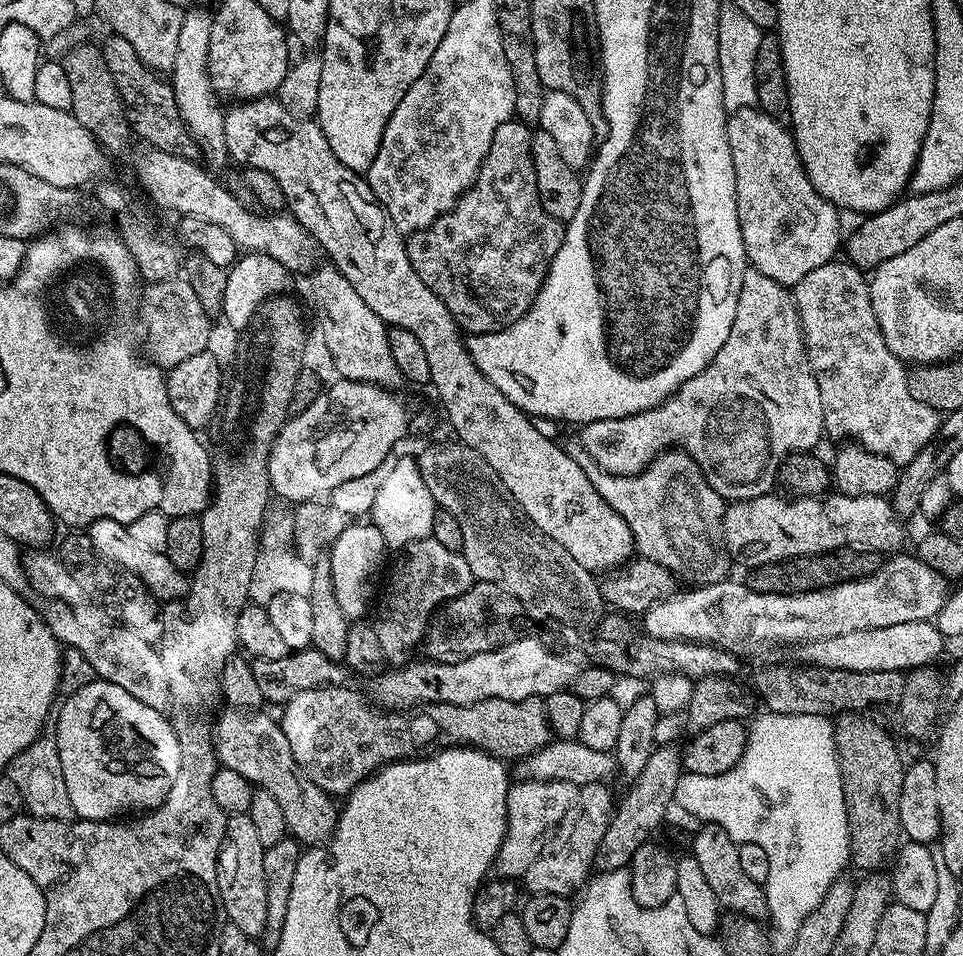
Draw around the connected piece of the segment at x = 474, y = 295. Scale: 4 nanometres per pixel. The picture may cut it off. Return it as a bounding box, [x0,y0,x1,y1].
[406,118,565,334]

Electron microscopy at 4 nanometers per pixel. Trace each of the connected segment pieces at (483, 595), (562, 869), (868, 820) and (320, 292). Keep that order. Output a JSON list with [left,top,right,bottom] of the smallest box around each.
[[422,580,529,664],[522,783,614,897],[834,714,906,874],[311,262,402,389]]

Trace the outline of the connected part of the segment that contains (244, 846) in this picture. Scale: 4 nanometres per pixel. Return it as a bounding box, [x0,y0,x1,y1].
[216,815,266,938]

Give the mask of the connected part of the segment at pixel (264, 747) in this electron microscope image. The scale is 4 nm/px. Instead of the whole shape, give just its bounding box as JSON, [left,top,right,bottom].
[214,711,337,846]

